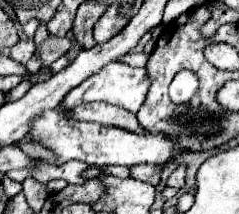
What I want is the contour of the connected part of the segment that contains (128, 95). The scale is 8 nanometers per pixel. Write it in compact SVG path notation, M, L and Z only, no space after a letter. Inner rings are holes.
M112 62L112 64L106 64L104 68L100 68L100 72L92 74L90 78L86 78L82 84L78 84L74 90L68 92L68 96L60 102L60 110L64 112L70 112L74 110L76 106L80 106L82 102L96 102L96 100L102 100L106 104L114 104L114 106L120 106L128 112L138 112L138 108L142 106L144 98L146 98L146 92L150 88L150 80L146 76L146 70L144 68L132 68L128 64L122 64L122 62Z

